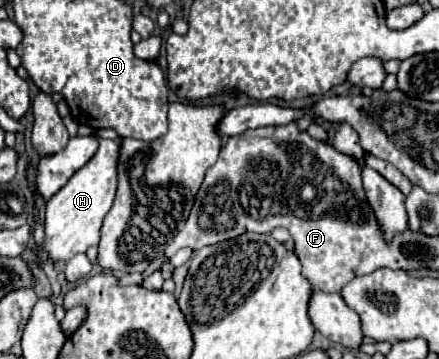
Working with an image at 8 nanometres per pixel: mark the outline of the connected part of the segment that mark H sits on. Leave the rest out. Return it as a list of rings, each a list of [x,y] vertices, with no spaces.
[[[119,138],[117,140],[99,140],[97,154],[81,168],[77,170],[71,180],[45,204],[45,240],[39,248],[33,244],[33,254],[37,266],[45,264],[45,256],[51,258],[51,262],[67,262],[75,254],[85,252],[89,246],[99,244],[99,228],[109,212],[115,190],[117,190],[117,158],[119,158]]]

